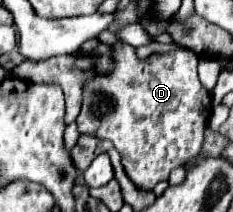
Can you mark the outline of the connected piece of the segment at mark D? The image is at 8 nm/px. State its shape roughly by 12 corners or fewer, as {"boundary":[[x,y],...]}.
{"boundary":[[191,50],[89,80],[81,134],[151,192],[201,156],[211,92]]}

